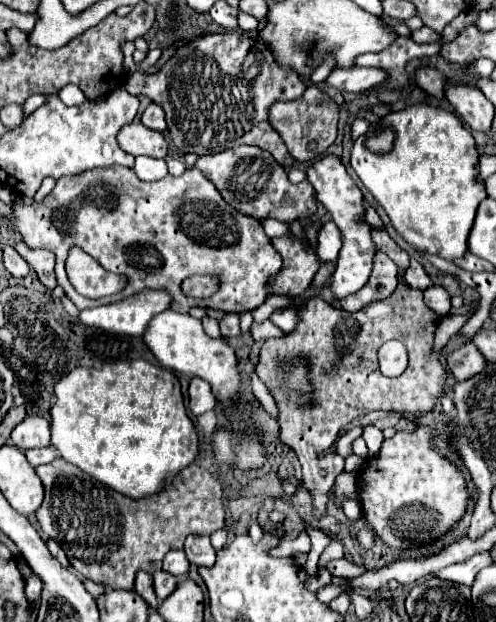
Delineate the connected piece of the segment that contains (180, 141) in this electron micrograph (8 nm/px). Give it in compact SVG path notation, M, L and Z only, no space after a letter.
M210 33L194 39L174 53L158 73L134 73L124 87L132 95L146 95L166 111L168 135L182 153L220 153L234 145L258 145L282 167L296 163L286 157L282 137L266 119L270 103L294 101L306 91L306 83L294 71L282 69L258 39L240 33Z

